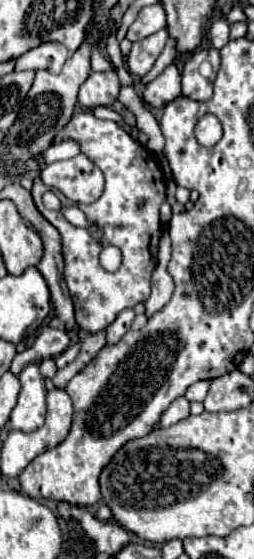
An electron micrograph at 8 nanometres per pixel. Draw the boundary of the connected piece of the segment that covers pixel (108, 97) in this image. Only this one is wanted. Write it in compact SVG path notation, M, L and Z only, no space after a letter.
M115 70L91 72L89 78L79 88L79 104L85 108L111 106L119 96L119 78Z

